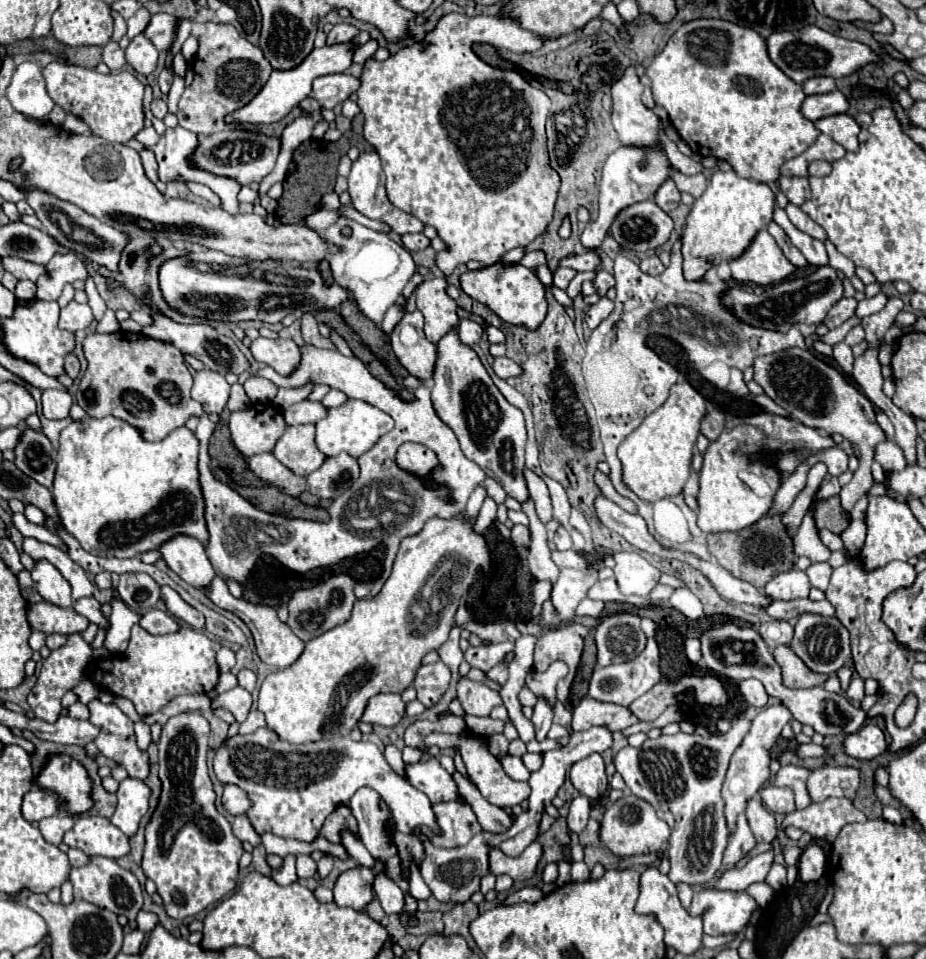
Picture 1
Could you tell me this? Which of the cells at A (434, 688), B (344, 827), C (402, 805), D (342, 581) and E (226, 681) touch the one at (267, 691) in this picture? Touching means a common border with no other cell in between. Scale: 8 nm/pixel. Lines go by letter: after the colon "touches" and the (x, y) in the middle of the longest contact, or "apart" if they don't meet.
A: touches (414, 675)
B: apart
C: touches (286, 740)
D: touches (334, 626)
E: apart

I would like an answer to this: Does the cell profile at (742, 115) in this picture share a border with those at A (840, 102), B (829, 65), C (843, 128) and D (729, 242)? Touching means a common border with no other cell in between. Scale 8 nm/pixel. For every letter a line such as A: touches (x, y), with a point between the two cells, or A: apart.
A: touches (802, 113)
B: touches (778, 66)
C: touches (816, 127)
D: touches (748, 178)

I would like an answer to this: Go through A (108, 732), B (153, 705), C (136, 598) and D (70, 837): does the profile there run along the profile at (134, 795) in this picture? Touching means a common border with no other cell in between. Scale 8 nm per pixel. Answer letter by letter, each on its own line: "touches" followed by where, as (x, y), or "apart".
A: touches (135, 778)
B: apart
C: apart
D: touches (119, 827)

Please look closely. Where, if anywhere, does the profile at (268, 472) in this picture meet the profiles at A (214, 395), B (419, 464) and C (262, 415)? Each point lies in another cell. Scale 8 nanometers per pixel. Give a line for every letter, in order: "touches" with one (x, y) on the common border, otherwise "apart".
A: apart
B: apart
C: touches (258, 453)

